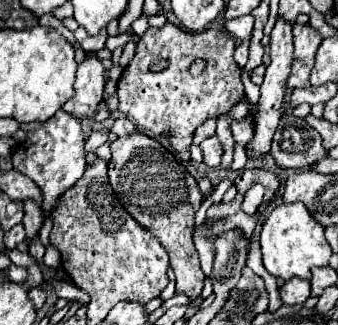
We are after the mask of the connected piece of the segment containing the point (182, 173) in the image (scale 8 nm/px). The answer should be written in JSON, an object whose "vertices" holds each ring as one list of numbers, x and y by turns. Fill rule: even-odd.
{"vertices":[[140,131,118,137,110,147,112,159,108,161,108,179,116,197,122,201,124,209,142,227,150,229,168,251,170,267,176,273,176,293,186,293,190,299,196,299,206,279,192,241,194,215,202,205,198,183,166,147],[150,171,154,173,154,189,150,189]]}

